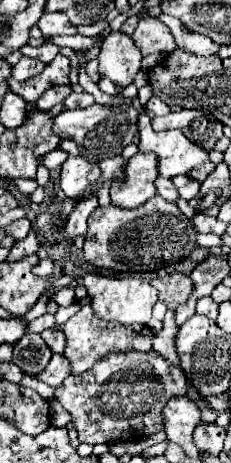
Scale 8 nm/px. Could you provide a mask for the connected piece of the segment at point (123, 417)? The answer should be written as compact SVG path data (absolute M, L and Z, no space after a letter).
M110 351L86 373L72 375L58 385L56 399L72 415L72 425L78 431L80 443L136 441L164 429L162 407L168 399L186 395L186 385L184 373L156 351Z

